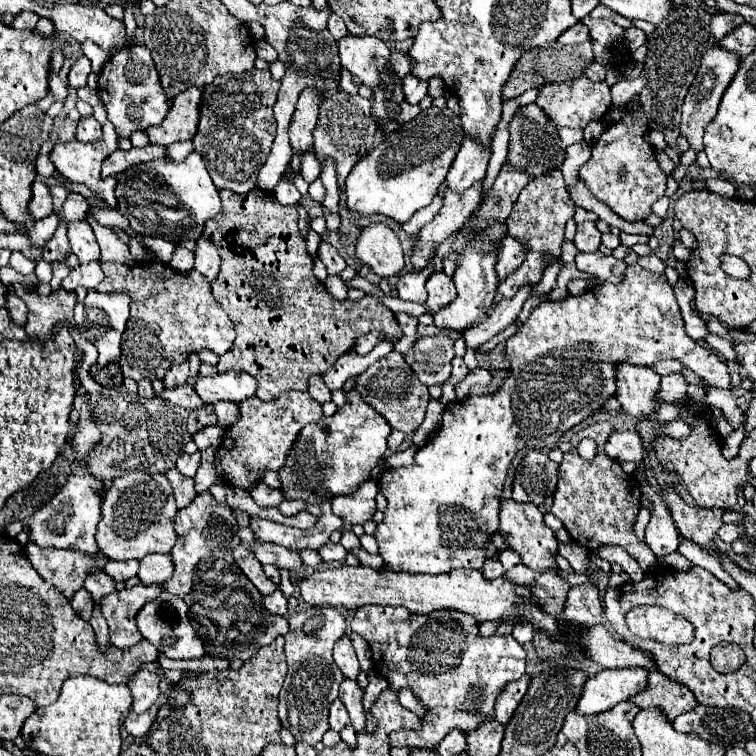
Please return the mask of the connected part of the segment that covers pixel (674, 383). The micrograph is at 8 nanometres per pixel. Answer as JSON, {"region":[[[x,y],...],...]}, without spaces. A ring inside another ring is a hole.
{"region":[[[671,373],[671,375],[665,375],[663,381],[661,381],[661,393],[665,403],[671,403],[671,401],[681,401],[685,399],[687,395],[687,379],[683,373]]]}

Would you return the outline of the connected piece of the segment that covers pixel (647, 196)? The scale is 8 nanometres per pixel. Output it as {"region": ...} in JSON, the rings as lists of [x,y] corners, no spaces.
{"region":[[[631,101],[623,107],[621,119],[611,123],[593,143],[591,159],[579,171],[589,191],[627,221],[645,221],[651,205],[665,193],[665,173],[655,159],[655,149],[645,141],[647,131],[649,125],[641,103]]]}

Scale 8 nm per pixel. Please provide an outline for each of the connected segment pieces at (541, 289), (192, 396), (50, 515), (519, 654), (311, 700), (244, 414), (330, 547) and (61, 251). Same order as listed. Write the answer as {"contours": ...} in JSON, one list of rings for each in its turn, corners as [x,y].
{"contours":[[[[559,257],[556,264],[553,264],[552,266],[546,268],[542,280],[537,284],[537,286],[534,287],[530,297],[548,294],[556,285],[556,279],[562,266],[563,261]]],[[[187,383],[179,385],[175,389],[165,389],[161,393],[161,397],[167,399],[167,401],[171,401],[173,405],[179,405],[179,407],[187,409],[187,411],[197,411],[197,409],[205,407],[205,403],[201,403],[201,397],[197,395],[195,387],[187,385]]],[[[79,463],[73,465],[71,477],[63,489],[57,491],[57,495],[41,509],[35,511],[35,515],[23,519],[23,525],[31,527],[31,541],[35,541],[39,547],[57,547],[57,549],[72,549],[86,554],[97,554],[99,549],[96,544],[95,534],[97,523],[101,521],[101,497],[97,491],[101,491],[101,479],[89,475]]],[[[365,605],[355,611],[351,621],[351,631],[359,633],[373,653],[373,667],[377,673],[389,681],[393,691],[401,687],[411,687],[413,693],[431,709],[431,717],[423,719],[423,727],[419,731],[397,731],[391,733],[393,747],[437,747],[439,741],[453,729],[459,727],[465,733],[477,729],[477,725],[489,717],[493,717],[493,705],[499,691],[509,683],[519,679],[525,673],[525,649],[511,635],[507,637],[481,637],[479,625],[471,615],[459,611],[435,611],[429,615],[411,615],[404,607],[381,607],[381,605]]],[[[301,603],[295,613],[289,613],[287,619],[289,633],[285,635],[285,655],[289,671],[279,693],[279,719],[295,739],[315,745],[329,729],[329,705],[337,699],[337,689],[343,681],[341,669],[333,663],[333,645],[345,633],[347,621],[343,613],[333,607],[309,607],[305,603]]],[[[289,391],[281,397],[265,403],[257,397],[245,399],[239,403],[241,419],[225,431],[221,455],[223,477],[241,489],[249,489],[251,485],[259,483],[265,469],[279,471],[285,465],[287,451],[291,449],[297,433],[313,421],[323,417],[321,405],[307,393],[307,391]]],[[[327,541],[327,543],[319,549],[319,555],[321,555],[323,563],[339,563],[339,561],[345,561],[347,551],[343,549],[341,543],[331,543],[331,541]]],[[[63,225],[63,227],[57,229],[57,233],[43,247],[43,259],[51,263],[51,261],[57,261],[57,259],[63,259],[69,251],[71,251],[71,245],[69,245],[69,239],[67,239],[67,227]]]]}

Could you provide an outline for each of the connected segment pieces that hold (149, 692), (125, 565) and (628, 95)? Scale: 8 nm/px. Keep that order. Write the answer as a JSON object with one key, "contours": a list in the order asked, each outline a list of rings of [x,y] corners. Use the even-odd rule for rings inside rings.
{"contours":[[[[145,667],[135,671],[127,679],[127,687],[131,689],[131,695],[133,695],[135,713],[145,713],[159,697],[159,677],[155,671],[149,671]]],[[[109,561],[105,565],[105,573],[111,575],[115,581],[127,581],[129,577],[137,575],[139,561]]],[[[637,77],[637,79],[623,79],[621,83],[611,87],[611,97],[613,97],[613,105],[625,105],[629,103],[645,85],[645,77]]]]}

